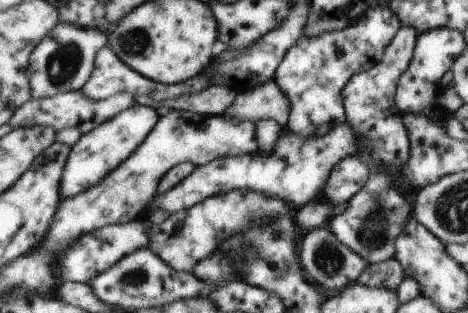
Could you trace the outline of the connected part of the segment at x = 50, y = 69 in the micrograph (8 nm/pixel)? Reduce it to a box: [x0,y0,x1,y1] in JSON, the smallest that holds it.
[31,22,109,98]

